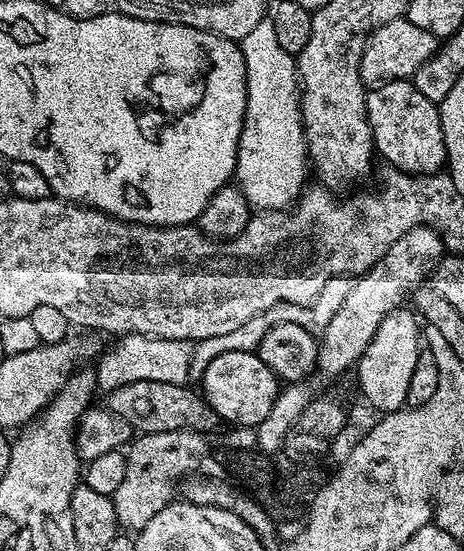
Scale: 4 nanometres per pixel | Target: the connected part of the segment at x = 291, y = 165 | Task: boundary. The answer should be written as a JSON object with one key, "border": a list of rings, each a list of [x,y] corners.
{"border":[[[268,18],[239,42],[245,59],[247,106],[237,147],[236,183],[253,210],[285,210],[306,187],[307,153],[301,129],[301,106],[297,86],[297,62],[275,38]]]}

